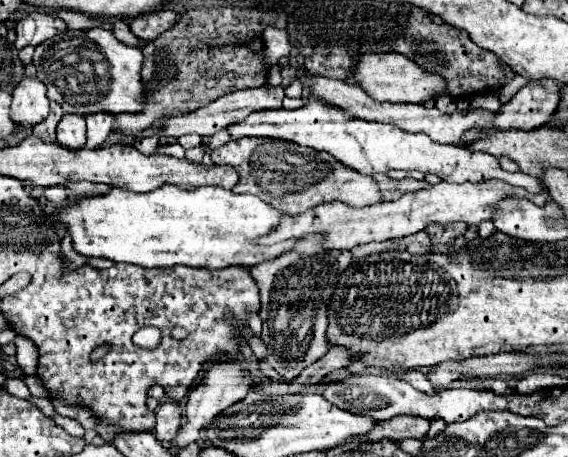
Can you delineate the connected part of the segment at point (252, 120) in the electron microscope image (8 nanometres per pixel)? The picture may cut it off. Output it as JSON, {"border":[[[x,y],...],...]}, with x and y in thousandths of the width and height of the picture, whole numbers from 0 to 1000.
{"border":[[[553,219],[525,241],[489,236],[489,241],[444,245],[433,263],[405,271],[398,284],[408,306],[423,306],[430,298],[465,298],[465,302],[489,302],[489,306],[528,315],[528,319],[542,319],[560,333],[570,328],[585,337],[595,354],[602,354],[609,368],[620,368],[641,385],[680,381],[683,372],[739,372],[750,381],[754,376],[771,381],[782,398],[887,394],[891,403],[915,407],[937,425],[951,425],[954,416],[961,416],[961,407],[940,385],[930,385],[919,376],[898,381],[884,372],[877,350],[863,337],[831,333],[824,324],[799,319],[799,315],[771,315],[757,306],[750,293],[722,293],[690,271],[613,258],[606,254],[606,241],[581,232],[574,223],[563,223],[563,219]]]}

